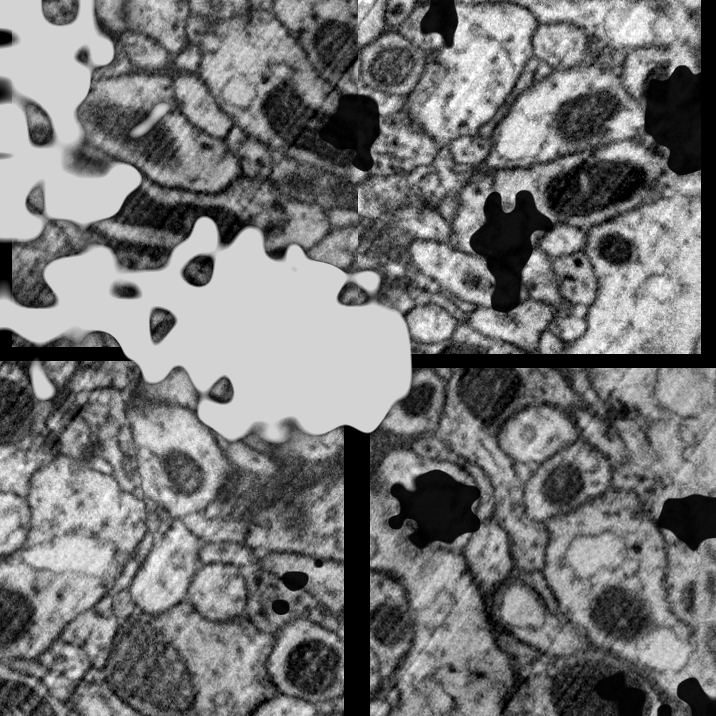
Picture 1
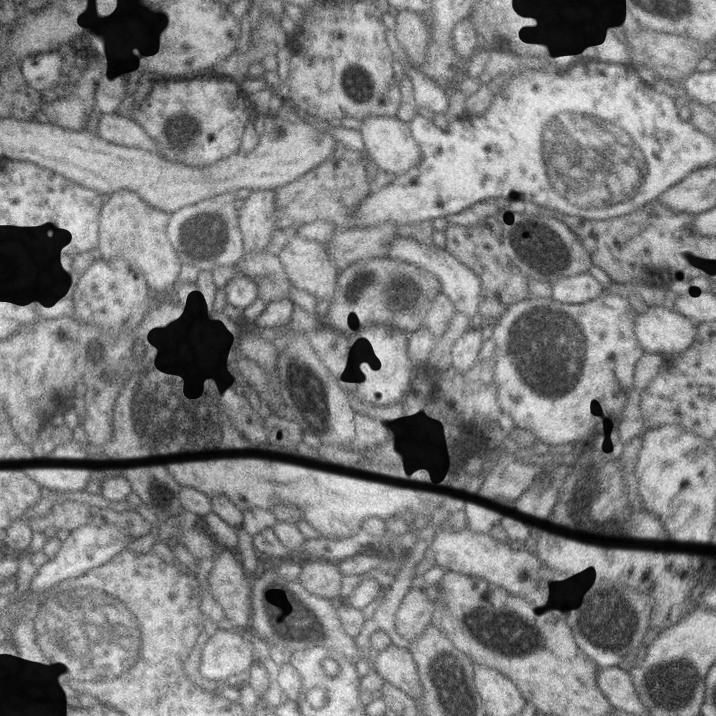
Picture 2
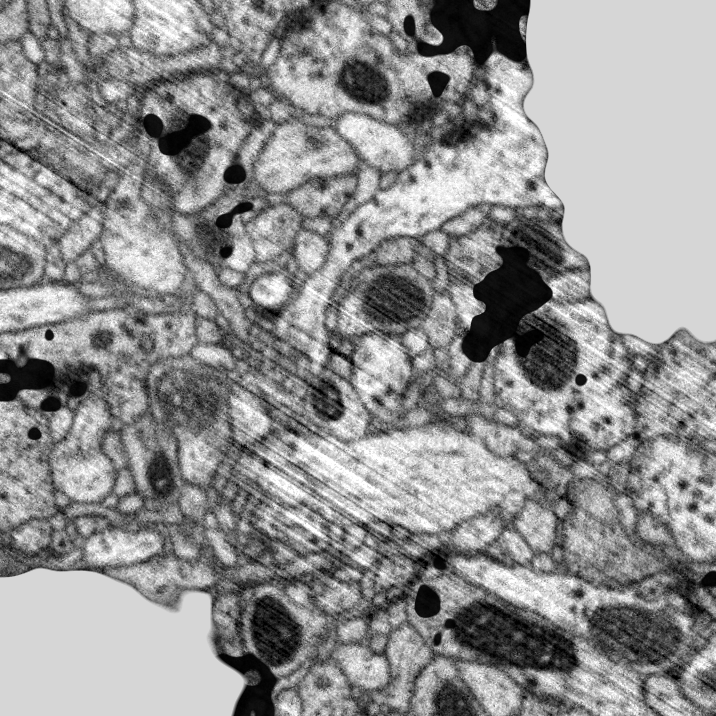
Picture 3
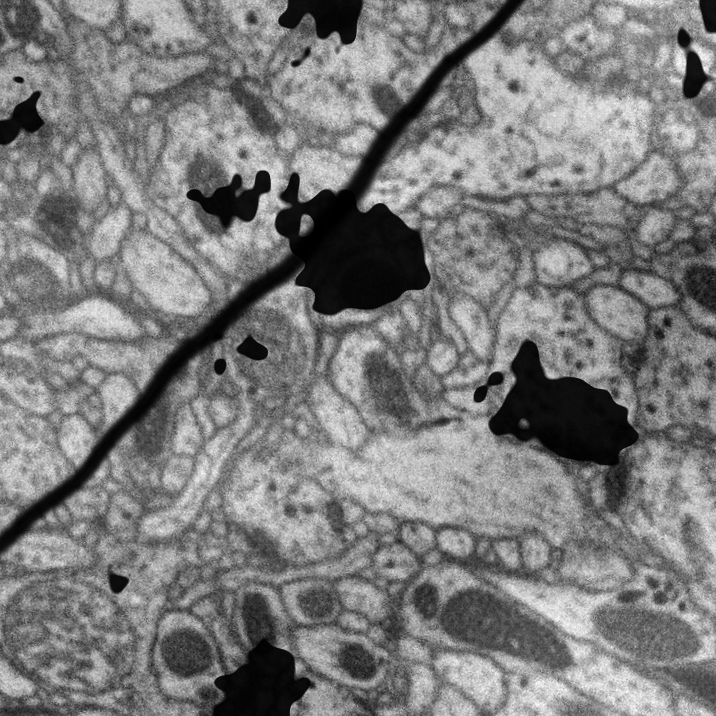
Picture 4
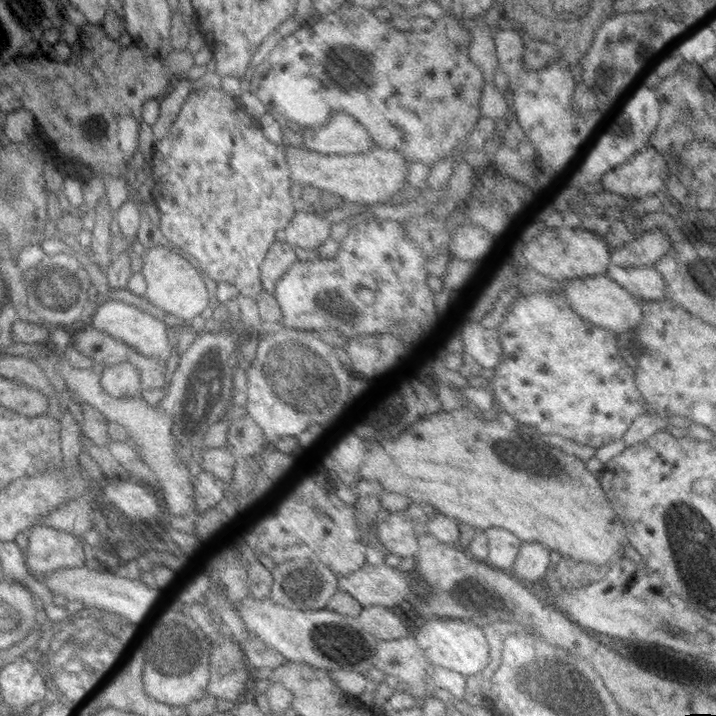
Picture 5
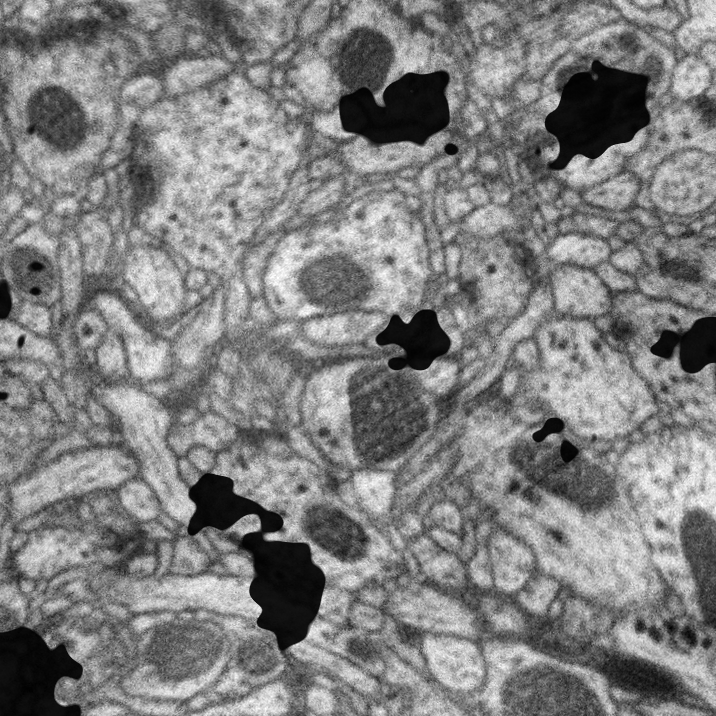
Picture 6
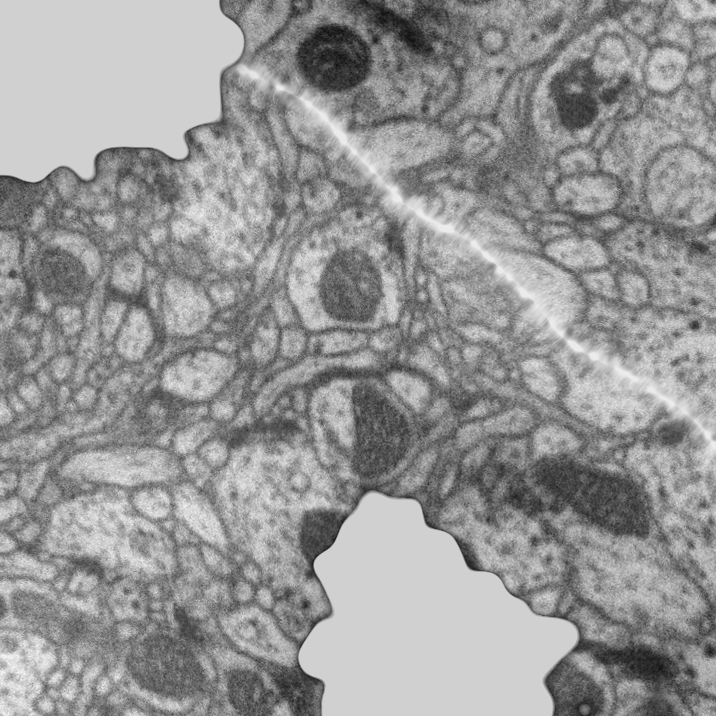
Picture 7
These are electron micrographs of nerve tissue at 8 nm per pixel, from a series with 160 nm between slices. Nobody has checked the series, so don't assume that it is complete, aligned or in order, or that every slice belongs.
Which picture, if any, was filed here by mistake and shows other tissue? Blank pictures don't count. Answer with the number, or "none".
1

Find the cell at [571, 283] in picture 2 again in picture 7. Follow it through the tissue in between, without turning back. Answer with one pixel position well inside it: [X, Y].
[579, 254]

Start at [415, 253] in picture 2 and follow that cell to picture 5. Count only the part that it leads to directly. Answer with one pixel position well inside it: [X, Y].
[480, 344]

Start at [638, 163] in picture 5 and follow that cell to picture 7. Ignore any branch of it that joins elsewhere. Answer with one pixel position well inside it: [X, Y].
[582, 195]

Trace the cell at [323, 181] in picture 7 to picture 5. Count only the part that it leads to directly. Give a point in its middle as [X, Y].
[307, 231]

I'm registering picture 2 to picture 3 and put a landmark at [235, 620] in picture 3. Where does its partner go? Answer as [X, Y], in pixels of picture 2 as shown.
[237, 602]

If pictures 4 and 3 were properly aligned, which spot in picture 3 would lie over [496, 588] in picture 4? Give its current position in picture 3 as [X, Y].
[499, 591]

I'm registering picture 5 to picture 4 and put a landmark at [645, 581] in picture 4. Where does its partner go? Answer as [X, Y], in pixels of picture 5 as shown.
[637, 568]

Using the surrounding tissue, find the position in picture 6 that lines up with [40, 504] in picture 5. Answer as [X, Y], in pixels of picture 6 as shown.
[40, 500]

